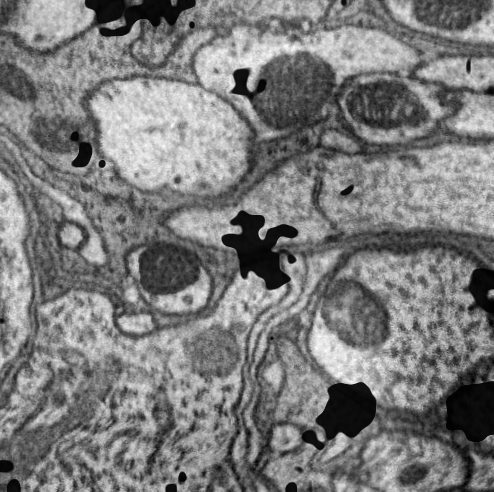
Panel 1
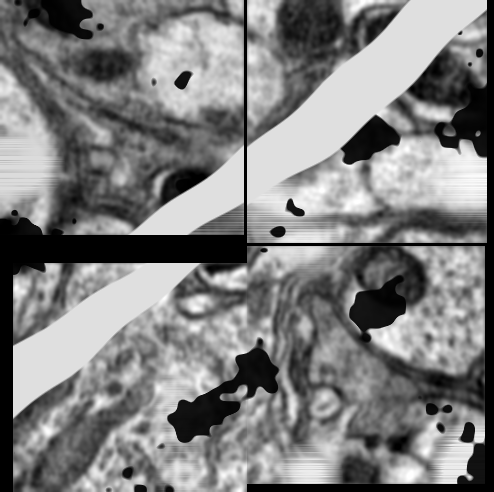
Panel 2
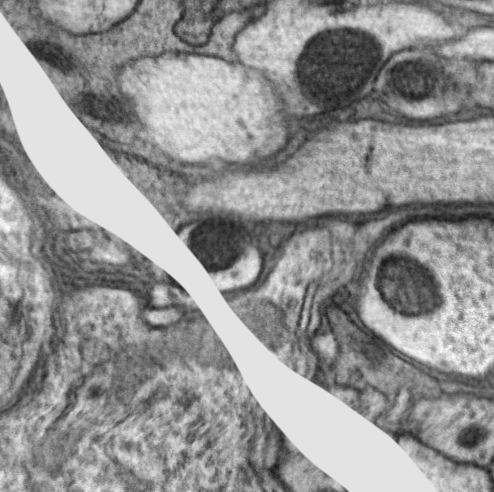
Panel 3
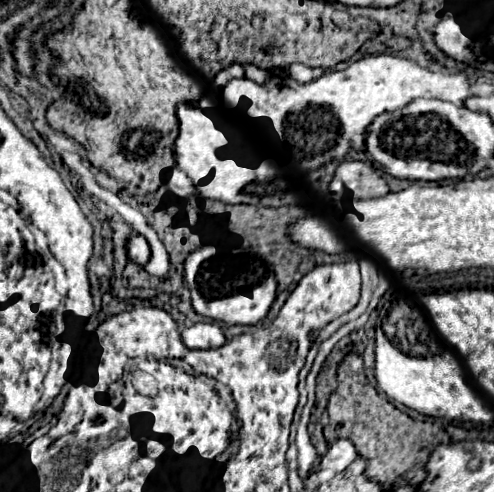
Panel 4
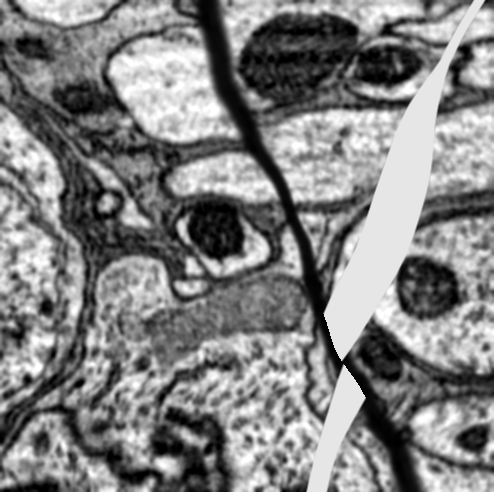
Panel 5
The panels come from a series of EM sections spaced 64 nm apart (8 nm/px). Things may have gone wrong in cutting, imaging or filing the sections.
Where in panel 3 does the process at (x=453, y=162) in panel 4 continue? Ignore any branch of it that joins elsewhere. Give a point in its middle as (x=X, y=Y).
(x=419, y=84)

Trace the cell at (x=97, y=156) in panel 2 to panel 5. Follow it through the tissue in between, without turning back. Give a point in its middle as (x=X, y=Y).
(x=107, y=204)

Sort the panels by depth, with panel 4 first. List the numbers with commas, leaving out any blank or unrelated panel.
4, 2, 1, 3, 5

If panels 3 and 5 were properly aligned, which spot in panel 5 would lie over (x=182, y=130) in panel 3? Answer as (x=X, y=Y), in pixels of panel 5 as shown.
(x=182, y=109)

